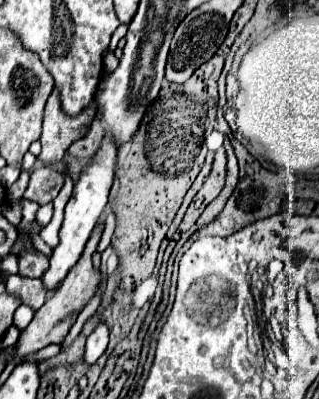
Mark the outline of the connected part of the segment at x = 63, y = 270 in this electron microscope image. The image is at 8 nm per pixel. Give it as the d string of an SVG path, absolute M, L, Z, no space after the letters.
M104 137L98 155L94 157L94 161L88 167L82 169L80 179L74 183L72 197L70 197L70 201L64 209L64 223L62 223L62 229L60 229L60 243L52 251L50 267L42 275L42 283L44 283L46 289L56 289L64 281L68 271L78 263L78 259L82 255L82 249L84 249L88 237L92 235L92 231L94 231L94 227L96 227L106 203L108 203L108 191L110 191L110 185L112 185L112 179L114 179L114 163L116 163L116 145L110 137Z

